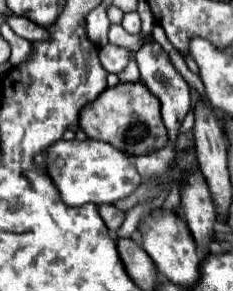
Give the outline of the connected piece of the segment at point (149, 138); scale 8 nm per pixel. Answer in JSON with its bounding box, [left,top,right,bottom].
[79,83,167,155]

